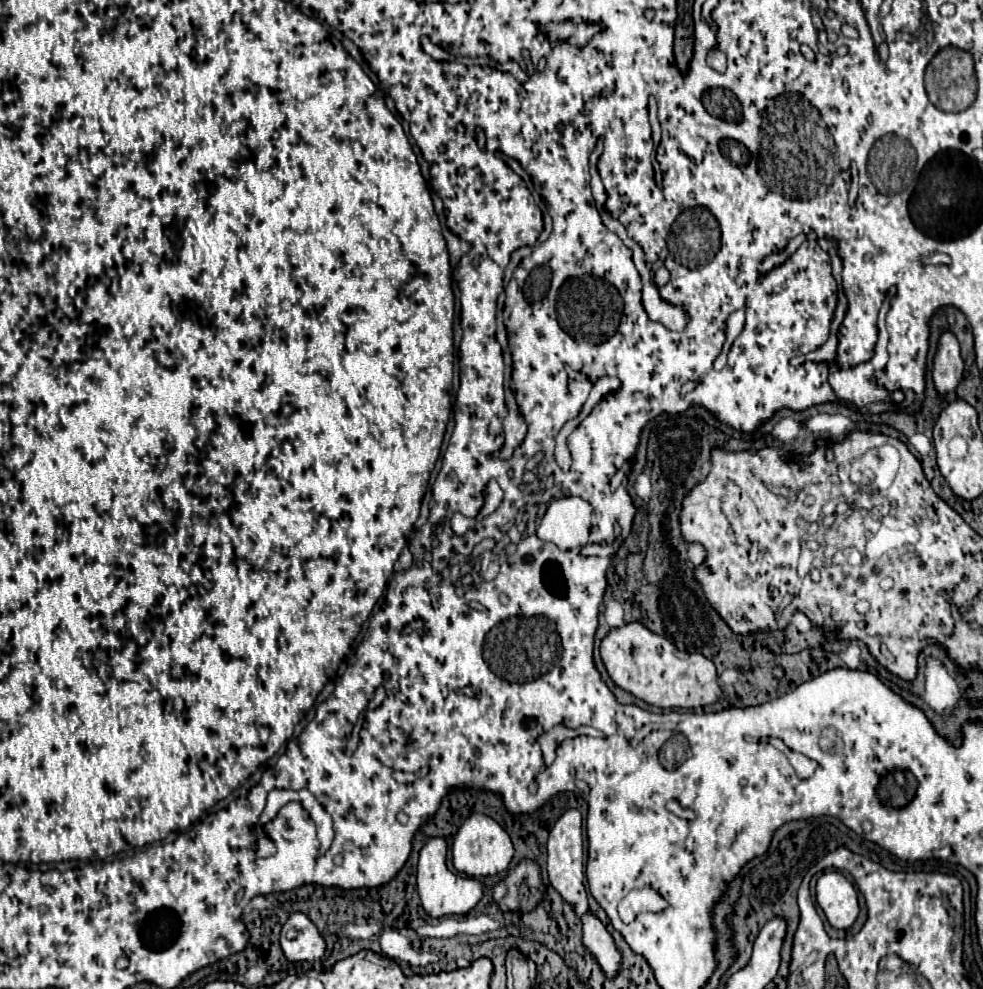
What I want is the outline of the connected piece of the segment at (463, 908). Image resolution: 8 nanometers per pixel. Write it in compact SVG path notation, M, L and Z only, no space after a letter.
M442 837L431 838L419 853L417 865L417 889L421 897L421 905L431 917L445 915L463 915L471 911L479 899L483 897L483 885L473 877L461 877L451 873L445 863L447 842Z

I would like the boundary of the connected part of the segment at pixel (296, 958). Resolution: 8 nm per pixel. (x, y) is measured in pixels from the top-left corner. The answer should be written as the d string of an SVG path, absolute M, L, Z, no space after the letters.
M302 912L292 913L282 928L297 929L299 934L289 940L285 936L285 929L280 935L280 945L285 957L291 962L311 962L321 959L325 955L325 941L317 927Z

